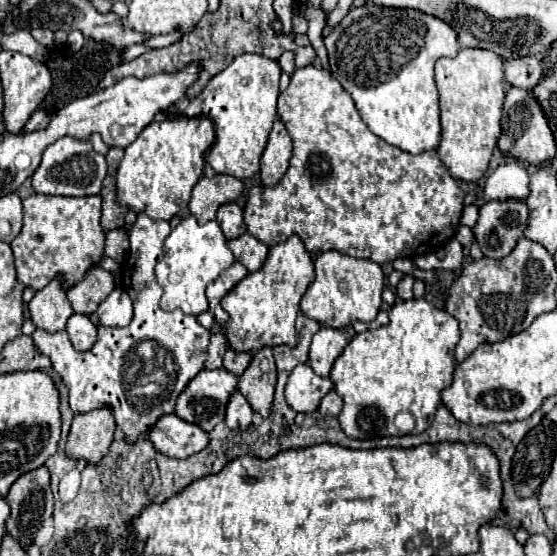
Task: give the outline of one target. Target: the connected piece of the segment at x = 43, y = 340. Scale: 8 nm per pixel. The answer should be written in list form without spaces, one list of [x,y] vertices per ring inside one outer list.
[[[138,213],[130,229],[130,253],[122,269],[122,289],[134,303],[130,325],[98,327],[98,341],[84,353],[72,347],[64,331],[46,333],[36,329],[32,333],[36,351],[50,357],[52,369],[68,387],[70,409],[74,413],[88,413],[108,407],[126,443],[136,443],[140,435],[150,433],[162,415],[176,411],[178,395],[204,369],[206,361],[210,331],[194,315],[184,315],[180,309],[164,311],[160,307],[164,289],[156,279],[154,267],[164,257],[164,239],[168,235],[168,221],[154,221],[146,213]]]

